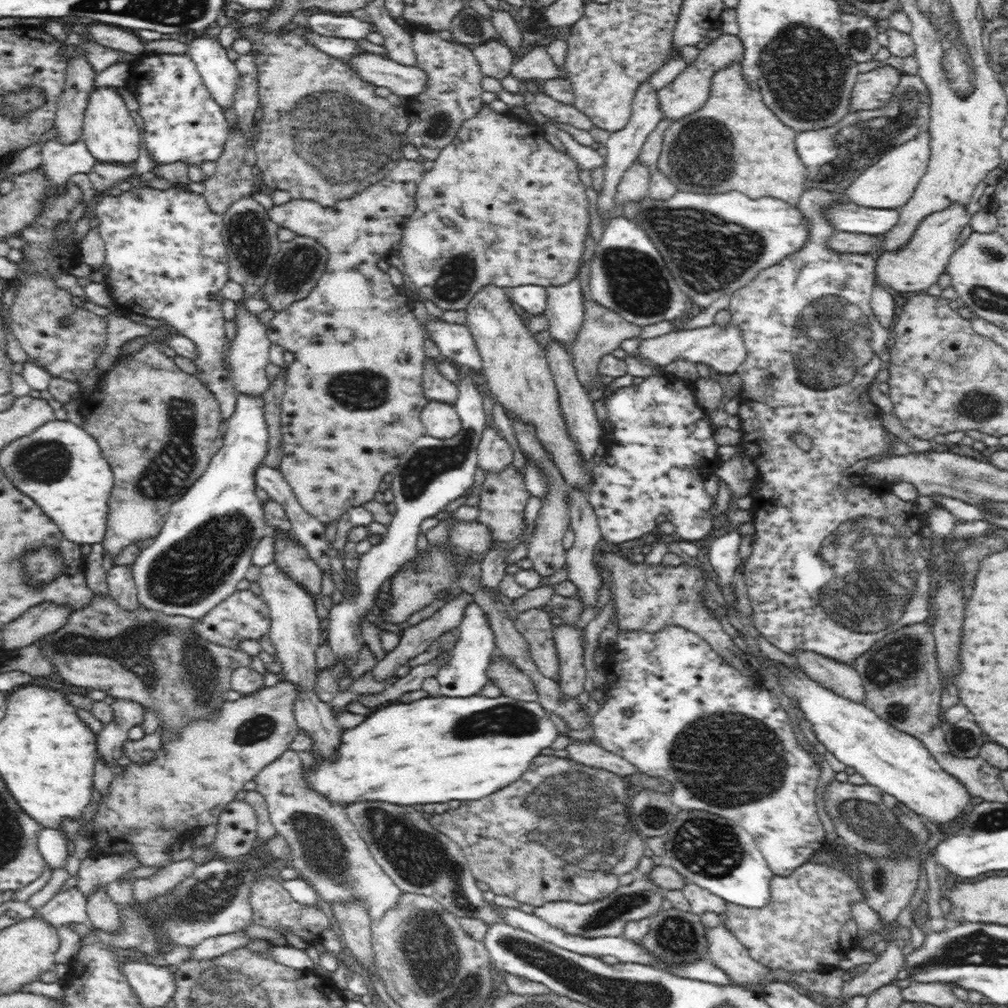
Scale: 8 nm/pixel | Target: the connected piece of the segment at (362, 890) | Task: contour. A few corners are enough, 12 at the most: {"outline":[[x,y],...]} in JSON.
{"outline":[[288,747],[253,778],[288,864],[321,900],[401,892]]}

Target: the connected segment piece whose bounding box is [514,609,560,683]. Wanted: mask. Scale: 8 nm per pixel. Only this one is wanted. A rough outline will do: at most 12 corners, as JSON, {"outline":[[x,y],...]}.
{"outline":[[530,609],[516,618],[539,672],[558,683],[552,615]]}

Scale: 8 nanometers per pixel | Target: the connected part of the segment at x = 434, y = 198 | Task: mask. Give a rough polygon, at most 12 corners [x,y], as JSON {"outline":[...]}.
{"outline":[[488,104],[416,192],[396,254],[421,296],[566,284],[576,161]]}

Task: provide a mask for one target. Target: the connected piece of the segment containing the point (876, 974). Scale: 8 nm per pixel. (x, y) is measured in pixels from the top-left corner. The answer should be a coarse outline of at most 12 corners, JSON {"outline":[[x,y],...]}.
{"outline":[[888,943],[866,972],[844,982],[840,1000],[874,989],[902,975],[906,949]]}

